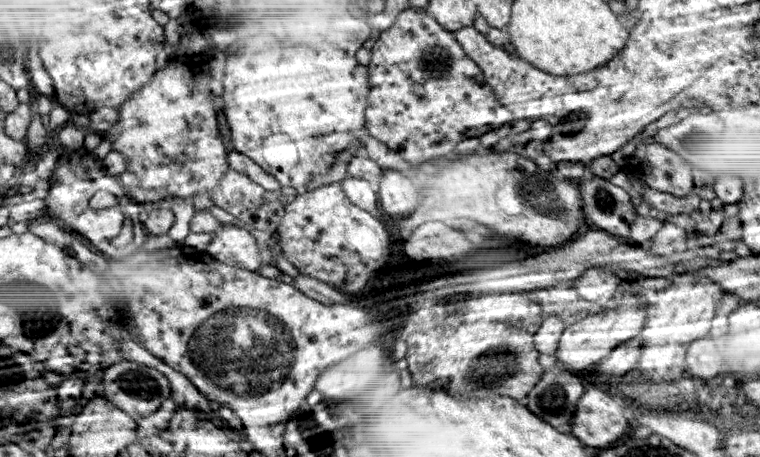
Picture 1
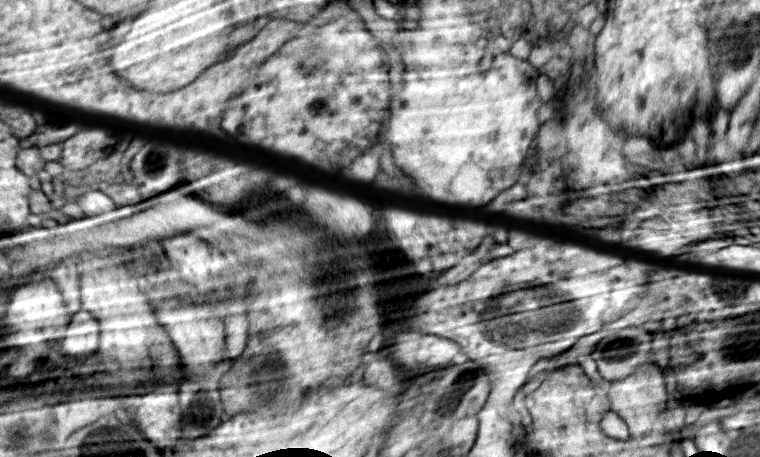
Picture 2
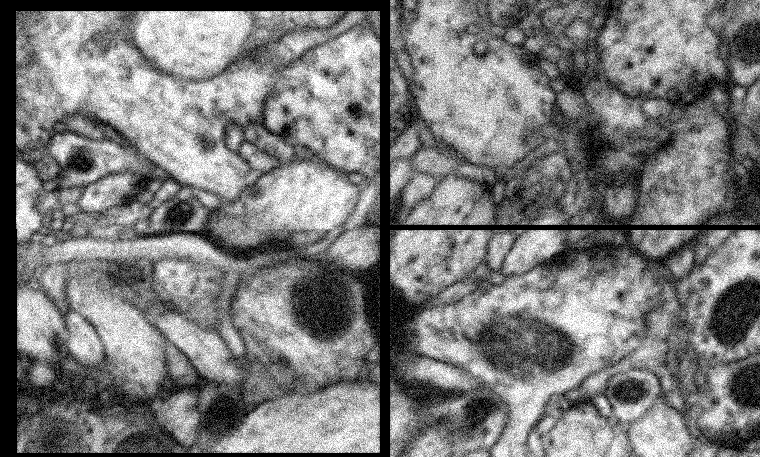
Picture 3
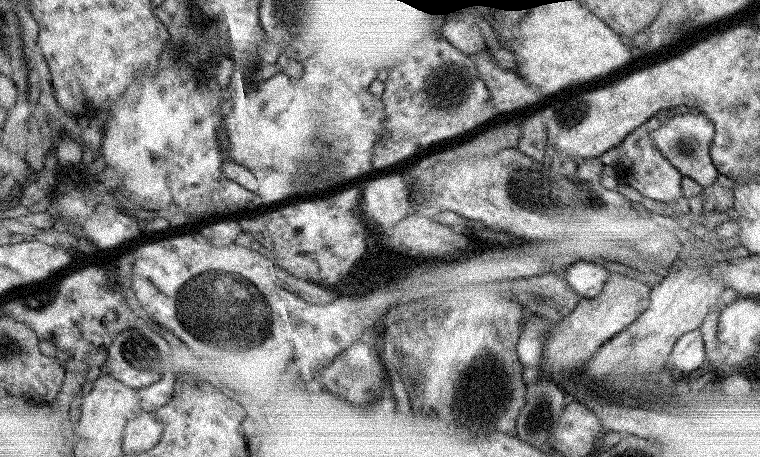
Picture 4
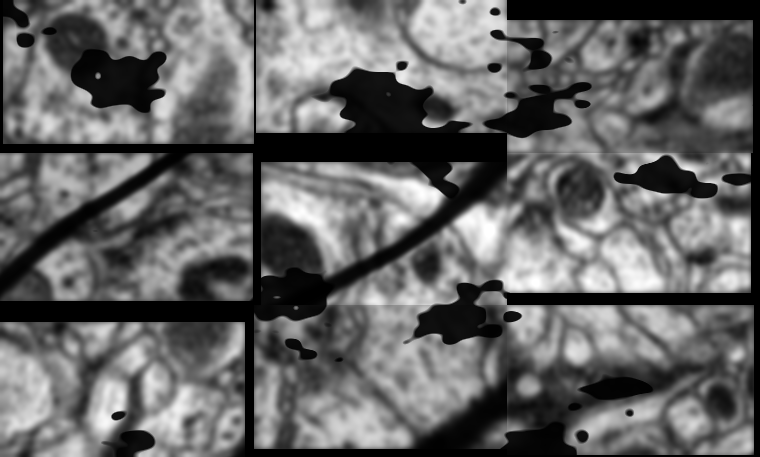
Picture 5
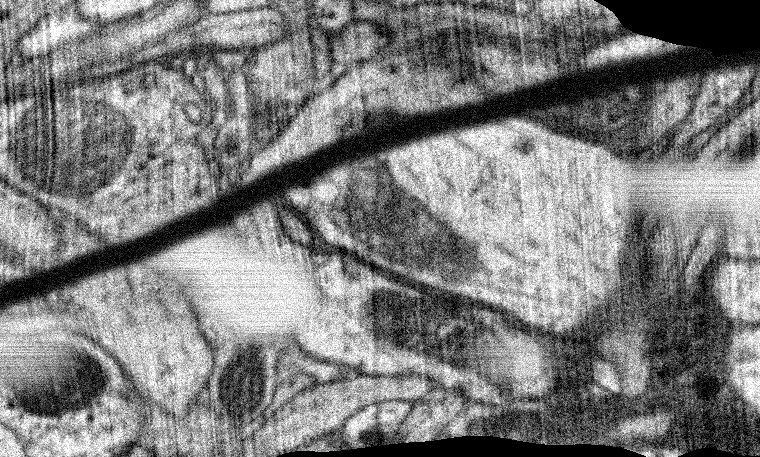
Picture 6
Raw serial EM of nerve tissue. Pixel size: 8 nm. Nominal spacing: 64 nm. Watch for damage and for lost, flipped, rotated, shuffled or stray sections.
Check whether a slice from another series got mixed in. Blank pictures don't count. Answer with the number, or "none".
6

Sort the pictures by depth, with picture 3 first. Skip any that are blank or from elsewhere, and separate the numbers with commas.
3, 2, 1, 4, 5

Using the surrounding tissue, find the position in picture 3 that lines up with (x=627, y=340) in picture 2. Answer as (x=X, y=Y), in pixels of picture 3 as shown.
(x=635, y=380)

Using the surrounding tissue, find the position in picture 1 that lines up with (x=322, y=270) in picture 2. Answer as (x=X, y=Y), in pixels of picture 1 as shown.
(x=472, y=284)

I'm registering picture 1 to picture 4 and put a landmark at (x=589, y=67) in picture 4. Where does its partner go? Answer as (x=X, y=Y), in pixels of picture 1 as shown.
(x=577, y=40)

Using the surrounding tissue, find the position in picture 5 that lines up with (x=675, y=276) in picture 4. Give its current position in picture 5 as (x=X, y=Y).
(x=593, y=148)

